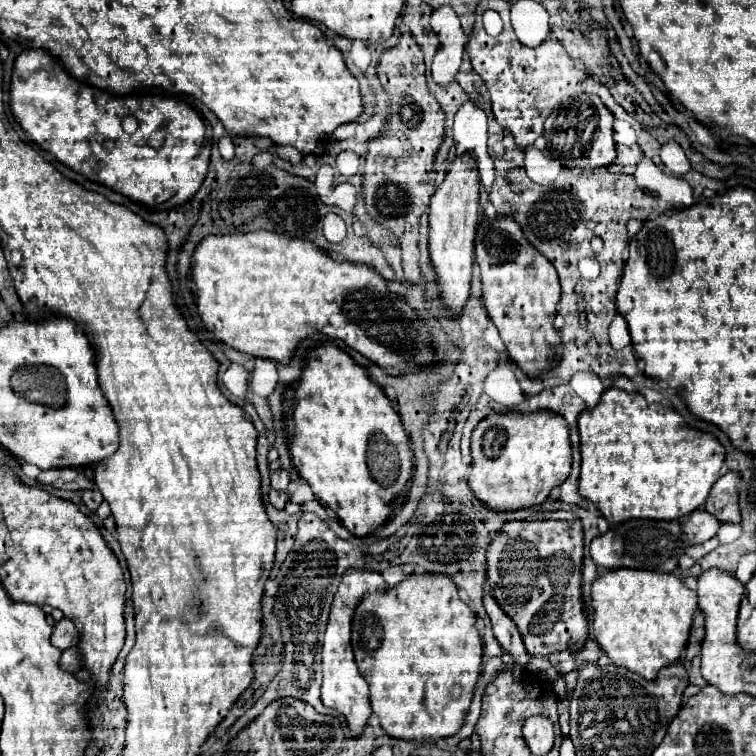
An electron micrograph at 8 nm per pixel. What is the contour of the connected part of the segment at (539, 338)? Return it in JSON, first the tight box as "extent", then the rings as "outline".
{"extent":[474,214,562,376],"outline":[[[496,214],[494,220],[482,216],[476,226],[474,248],[480,266],[482,300],[490,320],[504,340],[508,356],[528,376],[538,376],[540,372],[550,370],[562,354],[560,336],[554,328],[560,282],[552,262],[526,240],[520,224],[512,216],[502,214]]]}

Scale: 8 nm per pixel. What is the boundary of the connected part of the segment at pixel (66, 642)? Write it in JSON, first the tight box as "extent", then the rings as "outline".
{"extent":[52,618,78,650],"outline":[[[62,618],[60,622],[54,624],[54,630],[52,630],[52,644],[60,650],[66,650],[70,646],[76,646],[78,644],[78,630],[74,628],[74,624],[66,618]]]}

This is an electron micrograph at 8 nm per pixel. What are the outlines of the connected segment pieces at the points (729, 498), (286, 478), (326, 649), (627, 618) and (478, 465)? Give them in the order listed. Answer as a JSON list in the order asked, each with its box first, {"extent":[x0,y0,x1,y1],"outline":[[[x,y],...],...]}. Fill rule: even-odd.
[{"extent":[704,470,742,522],"outline":[[[728,470],[712,486],[712,492],[704,508],[708,508],[708,512],[722,522],[738,522],[740,520],[740,506],[738,506],[740,486],[742,486],[742,474]]]},{"extent":[270,470,290,490],"outline":[[[276,470],[272,476],[270,476],[270,486],[274,488],[274,490],[286,490],[286,486],[288,486],[288,482],[290,482],[290,474],[286,472],[286,470]]]},{"extent":[322,568,372,736],"outline":[[[350,568],[348,572],[344,572],[340,586],[338,586],[338,592],[332,600],[326,636],[324,636],[324,644],[322,644],[322,676],[324,676],[324,680],[322,680],[322,702],[346,716],[346,722],[350,726],[352,736],[362,732],[364,724],[368,722],[368,716],[372,714],[370,700],[368,700],[368,684],[356,668],[352,646],[350,646],[352,614],[354,614],[354,608],[360,602],[360,598],[368,592],[368,584],[366,584],[364,574],[368,574],[368,570]]]},{"extent":[592,568,696,680],"outline":[[[616,568],[612,572],[600,574],[592,582],[592,610],[594,610],[594,638],[602,650],[610,656],[612,664],[624,666],[630,672],[654,680],[656,672],[662,666],[668,666],[682,658],[682,650],[688,642],[688,632],[696,612],[696,592],[686,588],[676,574],[664,574],[656,570],[634,570],[634,568]]]},{"extent":[468,412,572,510],"outline":[[[492,412],[480,420],[470,440],[472,470],[468,484],[476,498],[492,510],[520,510],[540,504],[554,486],[560,486],[572,466],[568,424],[556,412]]]}]

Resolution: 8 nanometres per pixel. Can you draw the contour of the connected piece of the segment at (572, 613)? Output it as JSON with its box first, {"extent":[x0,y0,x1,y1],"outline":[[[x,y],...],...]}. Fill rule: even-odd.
{"extent":[486,520,588,646],"outline":[[[580,520],[504,522],[502,530],[492,538],[486,558],[492,594],[518,626],[526,646],[566,646],[566,632],[574,630],[580,630],[580,646],[584,646],[588,622],[580,592],[584,558],[584,532]],[[562,612],[564,622],[560,618]]]}

